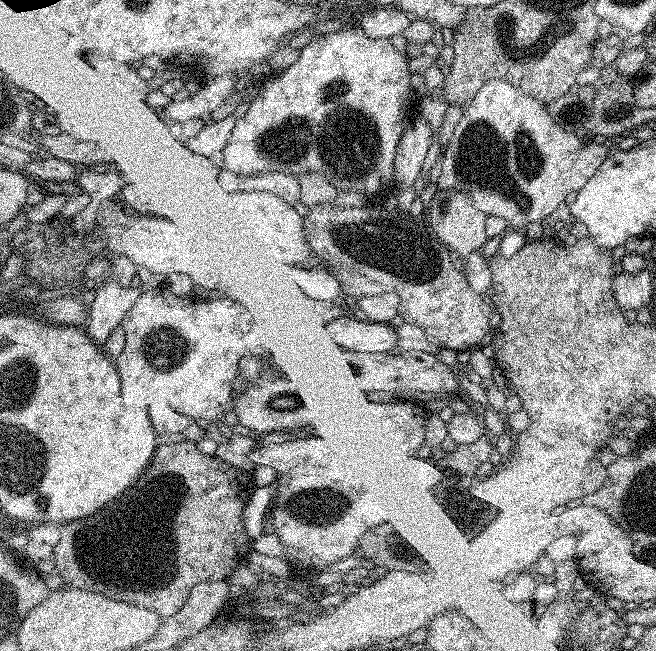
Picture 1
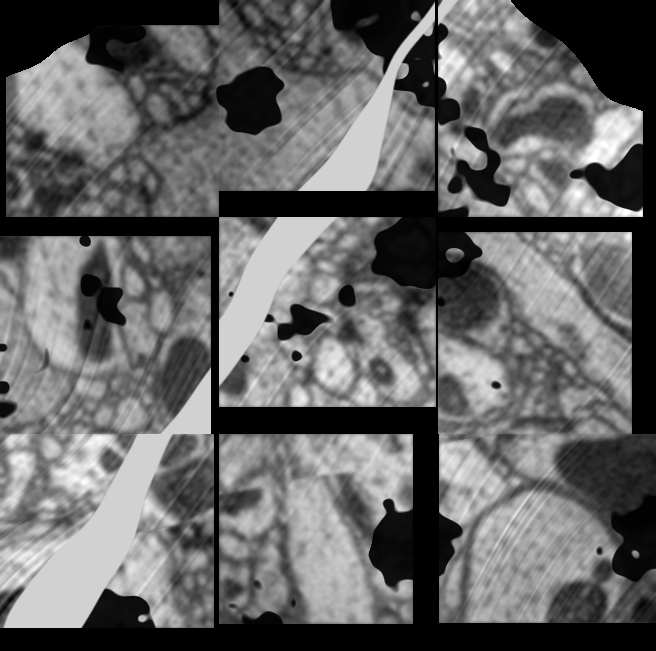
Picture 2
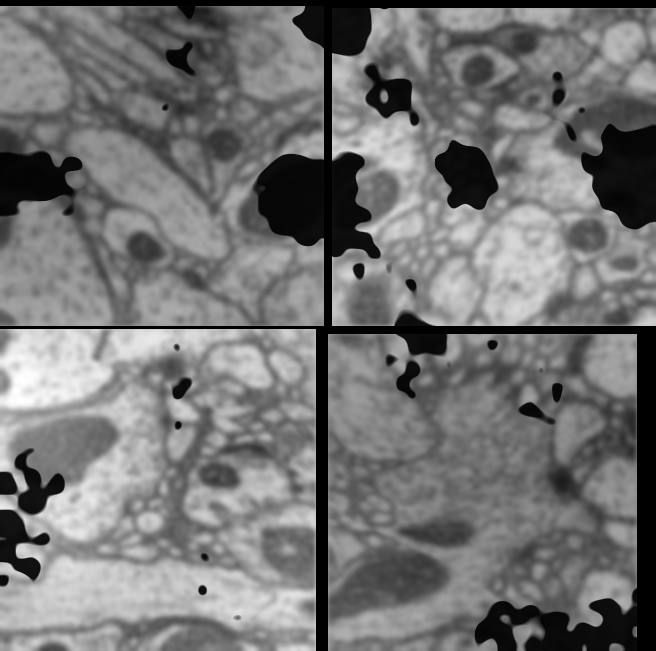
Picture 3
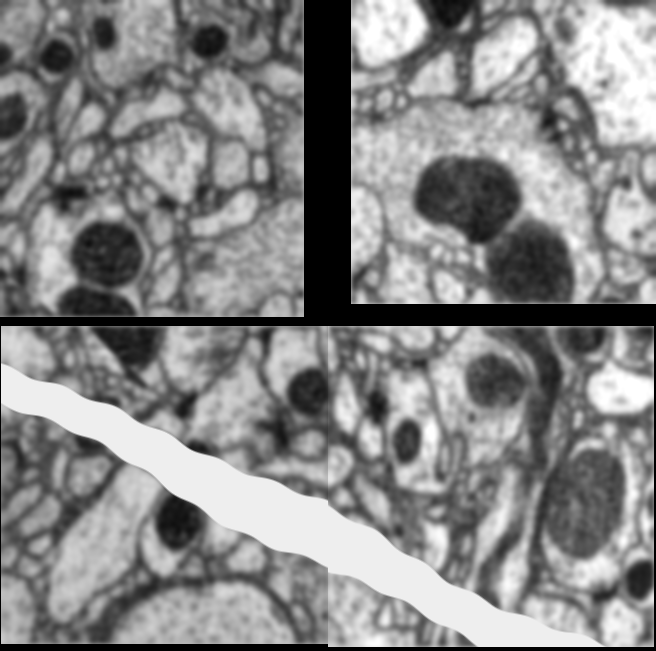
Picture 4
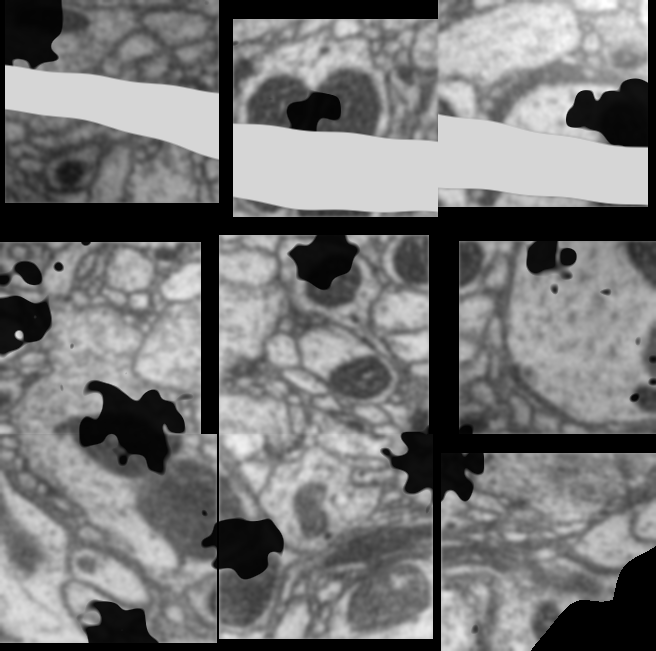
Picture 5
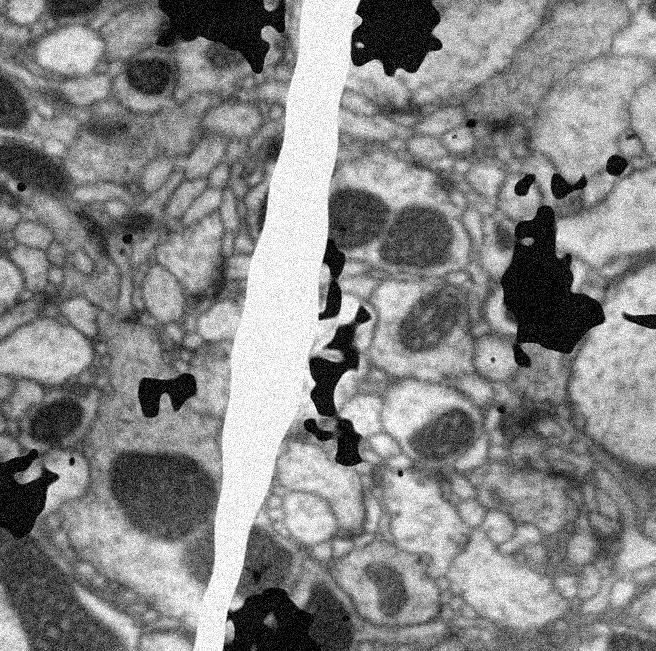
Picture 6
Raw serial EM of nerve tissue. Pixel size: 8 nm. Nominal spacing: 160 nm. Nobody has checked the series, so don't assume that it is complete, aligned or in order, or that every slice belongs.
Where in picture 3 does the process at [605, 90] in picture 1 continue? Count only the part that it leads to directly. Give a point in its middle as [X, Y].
[626, 261]

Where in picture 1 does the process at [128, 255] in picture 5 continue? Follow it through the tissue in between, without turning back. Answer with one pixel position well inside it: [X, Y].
[458, 219]

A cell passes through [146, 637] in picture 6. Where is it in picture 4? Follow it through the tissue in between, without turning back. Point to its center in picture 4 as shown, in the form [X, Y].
[632, 219]

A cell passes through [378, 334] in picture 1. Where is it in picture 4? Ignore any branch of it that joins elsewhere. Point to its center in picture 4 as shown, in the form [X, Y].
[298, 376]

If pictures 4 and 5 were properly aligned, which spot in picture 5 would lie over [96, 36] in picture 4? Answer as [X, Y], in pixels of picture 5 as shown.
[74, 13]

